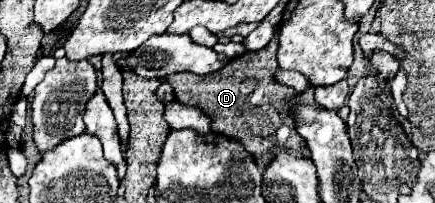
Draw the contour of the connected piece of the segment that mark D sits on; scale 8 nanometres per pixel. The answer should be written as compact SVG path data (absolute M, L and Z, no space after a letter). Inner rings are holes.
M279 26L275 28L275 36L271 38L271 42L257 50L257 52L245 52L243 56L237 56L237 58L231 58L227 62L227 66L223 66L219 72L211 72L207 76L195 76L193 72L179 72L179 74L171 74L167 78L167 82L173 86L175 90L175 100L177 102L183 102L183 104L191 104L191 106L197 106L201 108L205 114L211 116L213 120L213 132L217 134L223 134L223 136L229 136L229 138L235 138L239 140L247 152L251 152L253 156L259 156L259 154L267 154L267 152L275 152L275 150L305 150L305 140L297 134L295 130L295 118L291 116L291 108L295 104L307 104L307 106L317 106L321 108L317 102L315 102L315 94L313 94L313 86L309 84L305 88L305 92L295 92L295 88L291 86L285 86L281 82L275 80L275 72L279 68L277 64L277 48L279 48ZM281 126L287 126L289 128L289 142L285 140L279 140L277 138L277 132Z

